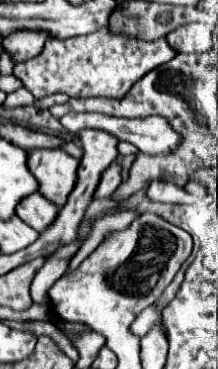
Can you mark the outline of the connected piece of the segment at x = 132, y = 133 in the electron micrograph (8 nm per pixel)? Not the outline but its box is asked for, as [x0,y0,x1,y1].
[61,113,179,153]

